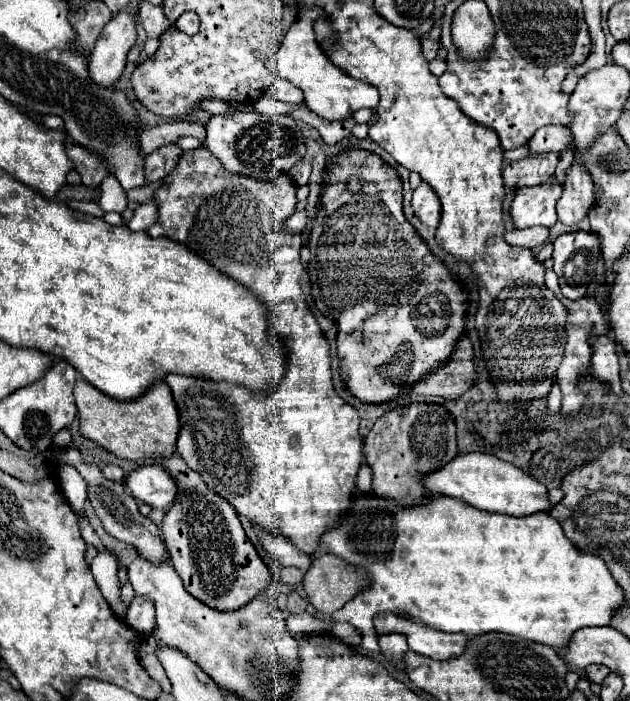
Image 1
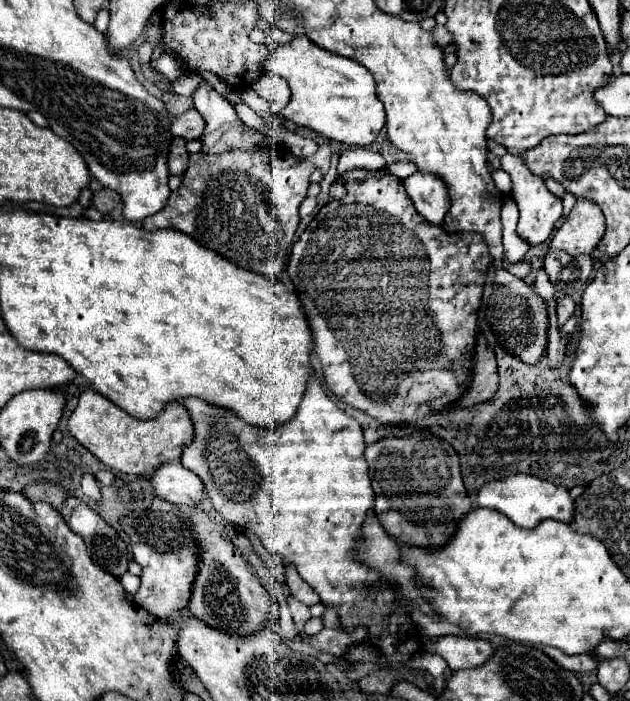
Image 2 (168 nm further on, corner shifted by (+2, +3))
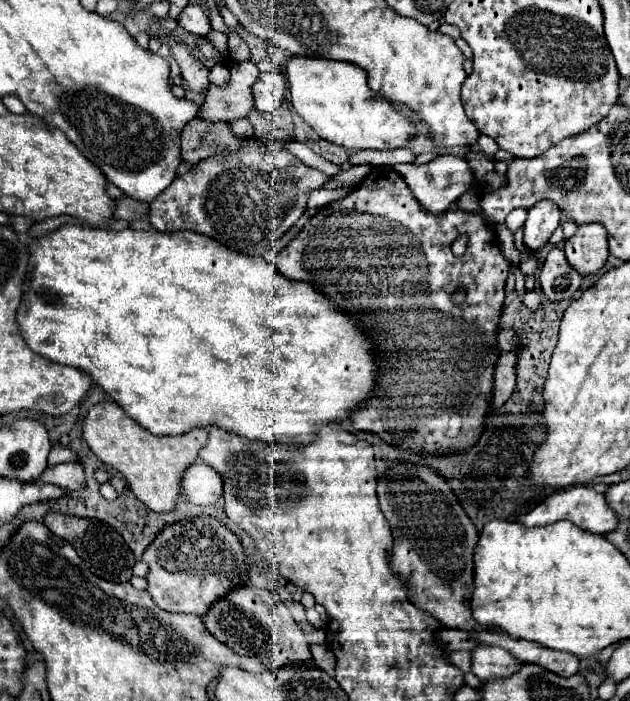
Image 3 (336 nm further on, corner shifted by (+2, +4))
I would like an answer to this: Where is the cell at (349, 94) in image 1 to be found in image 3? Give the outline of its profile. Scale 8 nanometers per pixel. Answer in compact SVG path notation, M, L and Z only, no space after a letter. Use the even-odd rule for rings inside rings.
M290 58L288 60L288 80L290 80L290 94L292 106L302 116L320 138L350 148L350 150L394 150L404 148L410 140L418 136L416 126L404 114L398 114L394 106L374 94L366 84L366 72L348 62L334 62L334 60L316 60L316 58Z

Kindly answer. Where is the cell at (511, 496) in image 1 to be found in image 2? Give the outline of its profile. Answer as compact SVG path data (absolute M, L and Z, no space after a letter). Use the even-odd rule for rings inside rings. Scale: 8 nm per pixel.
M516 473L516 475L502 477L502 479L486 481L476 491L474 497L480 507L496 509L508 515L518 527L526 527L526 529L530 529L532 525L538 525L542 519L556 519L556 521L570 523L574 517L574 501L570 499L566 487L556 487L550 481L542 481L526 473Z

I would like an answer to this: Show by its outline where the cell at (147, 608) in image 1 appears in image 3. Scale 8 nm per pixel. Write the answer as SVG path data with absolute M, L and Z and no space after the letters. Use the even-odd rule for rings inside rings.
M198 516L188 522L168 526L144 552L144 562L150 566L148 572L148 592L154 602L168 612L186 612L196 616L206 616L208 608L226 596L226 592L248 584L250 566L246 564L246 554L240 540L218 520L210 516Z

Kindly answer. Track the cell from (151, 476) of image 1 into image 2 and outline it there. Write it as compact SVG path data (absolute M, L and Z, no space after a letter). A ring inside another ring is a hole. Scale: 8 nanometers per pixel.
M178 461L160 465L150 477L150 485L158 499L180 507L194 507L204 499L202 481Z

